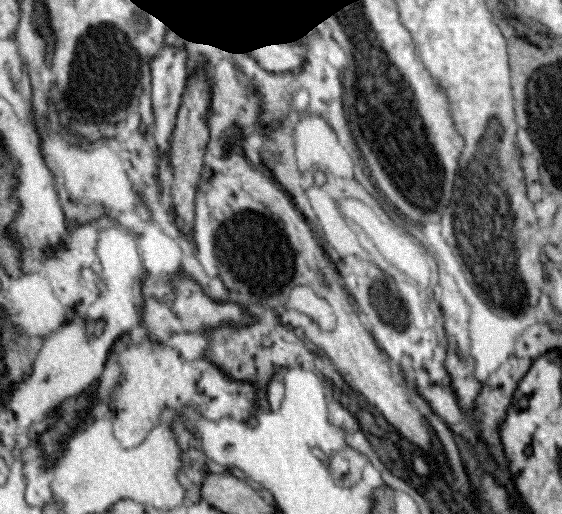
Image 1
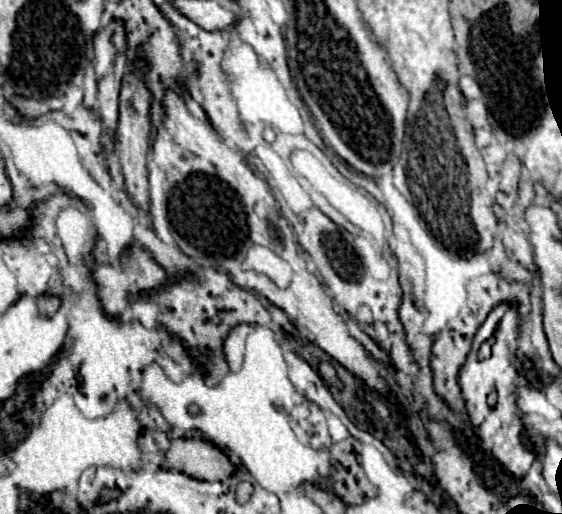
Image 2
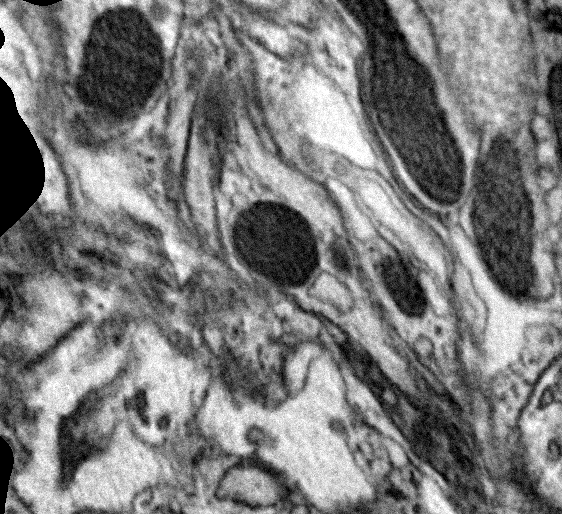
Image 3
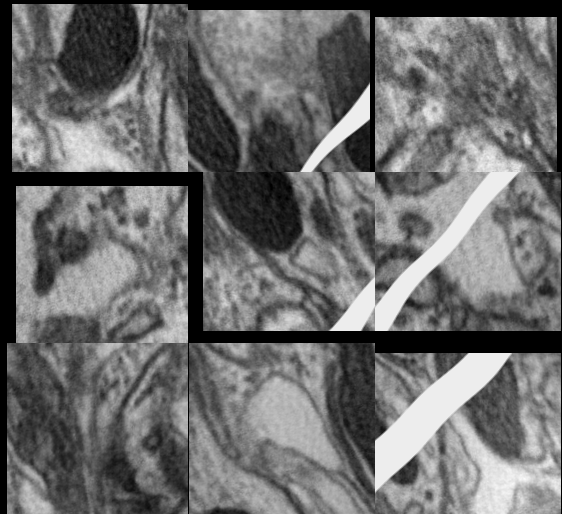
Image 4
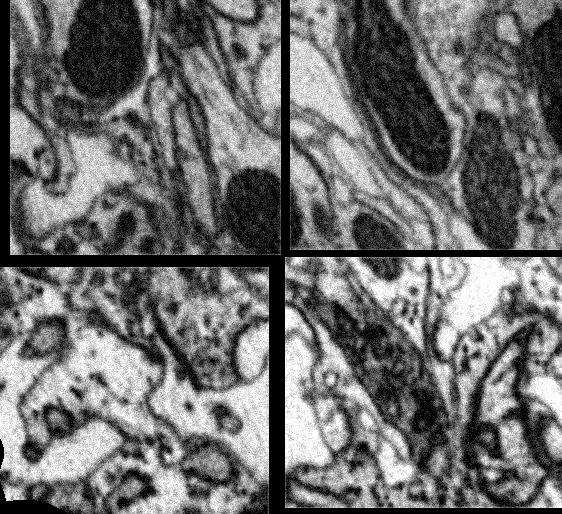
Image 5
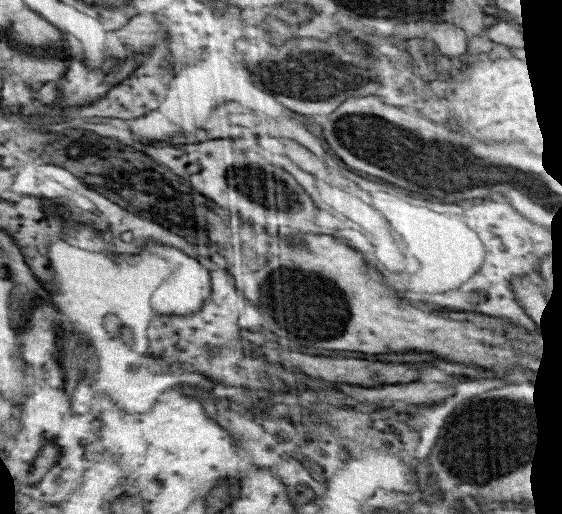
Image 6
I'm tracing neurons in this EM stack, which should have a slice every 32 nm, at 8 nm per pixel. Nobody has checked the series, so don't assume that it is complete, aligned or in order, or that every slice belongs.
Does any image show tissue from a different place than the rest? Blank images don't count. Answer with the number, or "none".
none

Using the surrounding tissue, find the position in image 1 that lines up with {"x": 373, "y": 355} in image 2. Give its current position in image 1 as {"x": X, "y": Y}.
{"x": 412, "y": 402}

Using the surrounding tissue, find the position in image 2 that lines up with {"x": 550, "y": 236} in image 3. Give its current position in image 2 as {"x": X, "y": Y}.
{"x": 487, "y": 191}

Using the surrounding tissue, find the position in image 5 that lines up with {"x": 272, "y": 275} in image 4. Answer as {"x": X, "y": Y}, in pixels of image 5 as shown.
{"x": 250, "y": 296}

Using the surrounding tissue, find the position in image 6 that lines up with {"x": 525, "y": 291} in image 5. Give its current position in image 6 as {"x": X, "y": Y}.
{"x": 199, "y": 44}

